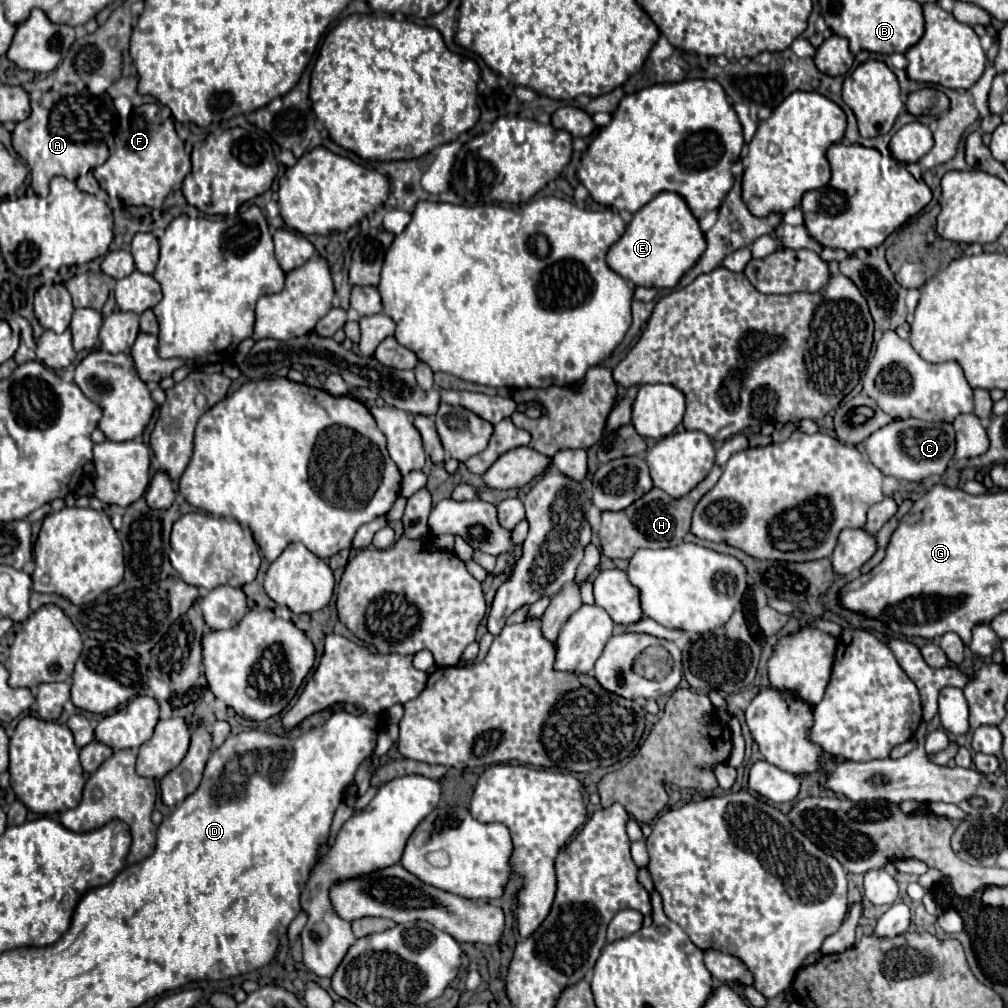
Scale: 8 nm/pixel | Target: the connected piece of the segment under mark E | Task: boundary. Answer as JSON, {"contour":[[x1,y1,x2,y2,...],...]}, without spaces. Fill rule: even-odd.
{"contour":[[664,191,634,213,624,235,610,247,606,263,612,271,634,285,672,289,704,251,706,243,704,233,698,227,698,219,690,213,680,195]]}

